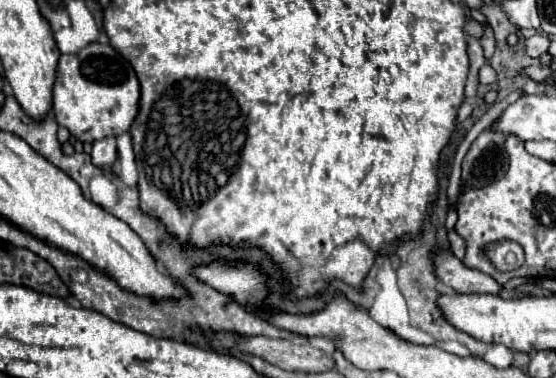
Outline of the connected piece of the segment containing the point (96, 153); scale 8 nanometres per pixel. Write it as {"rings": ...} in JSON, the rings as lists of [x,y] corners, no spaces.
{"rings":[[[109,136],[109,138],[93,142],[91,158],[93,158],[95,166],[99,166],[99,168],[111,168],[113,162],[117,160],[117,142],[115,142],[115,138]]]}

